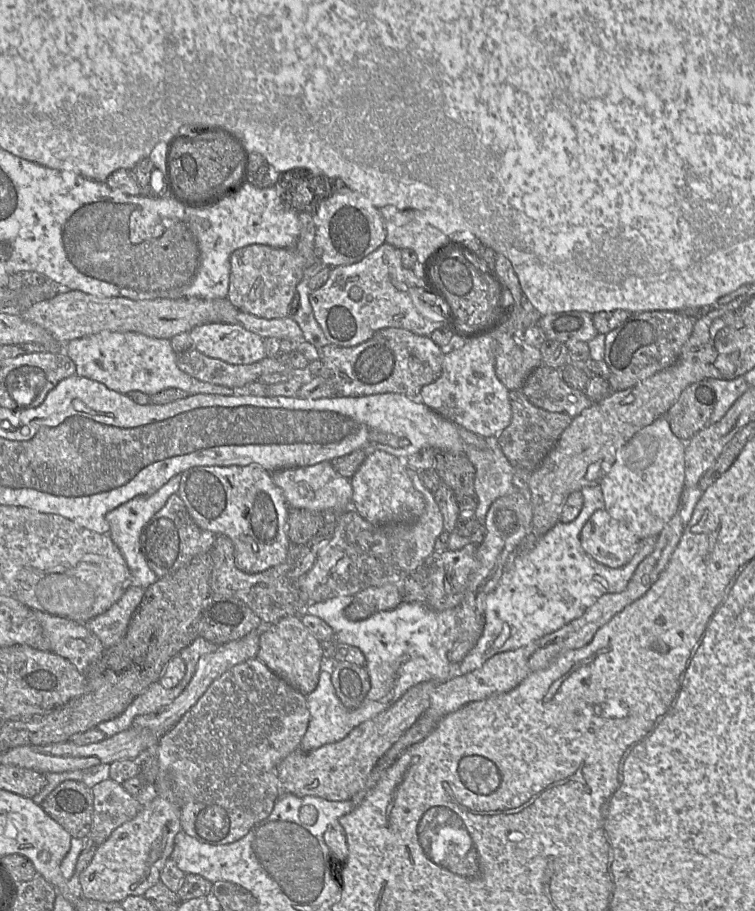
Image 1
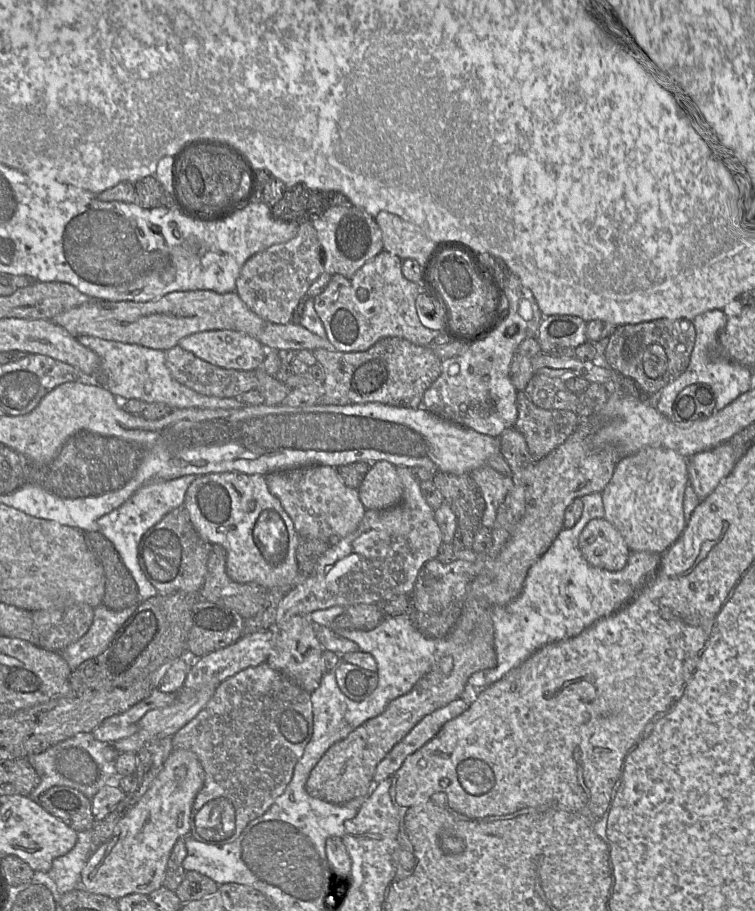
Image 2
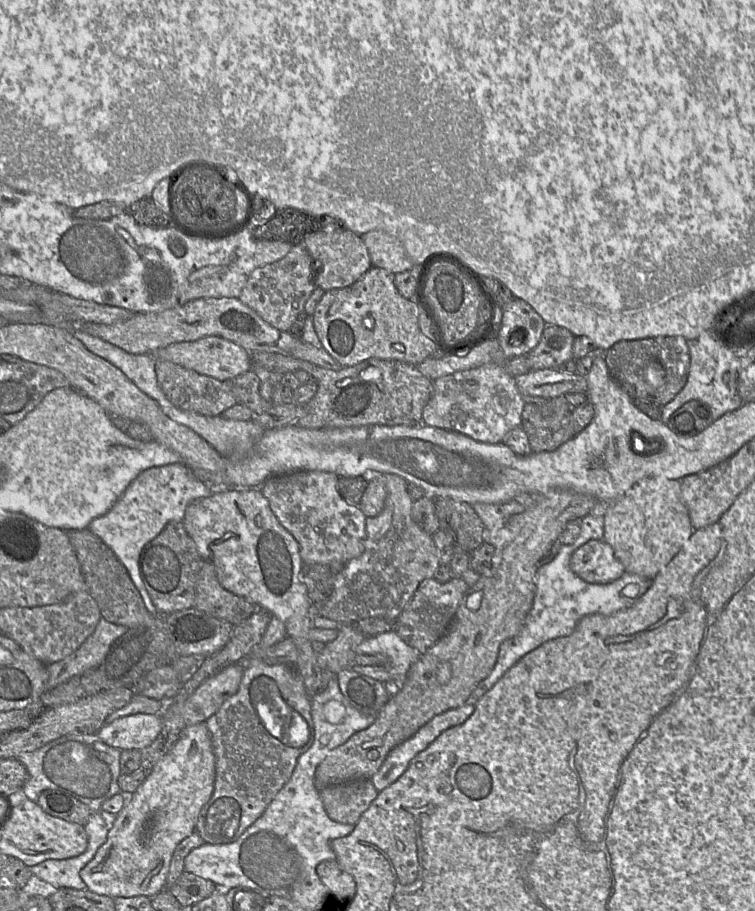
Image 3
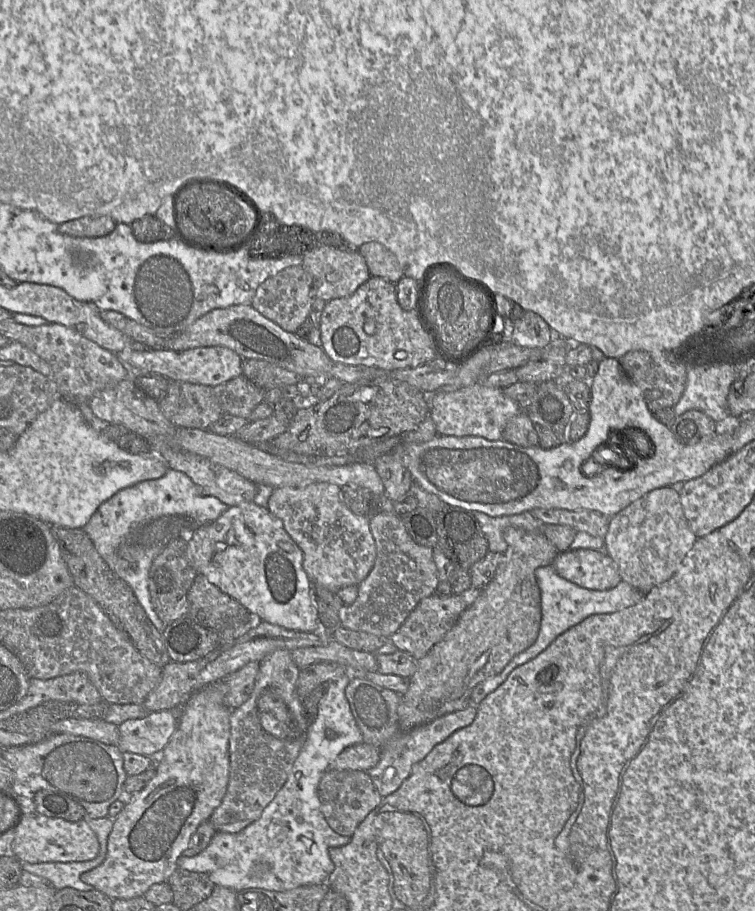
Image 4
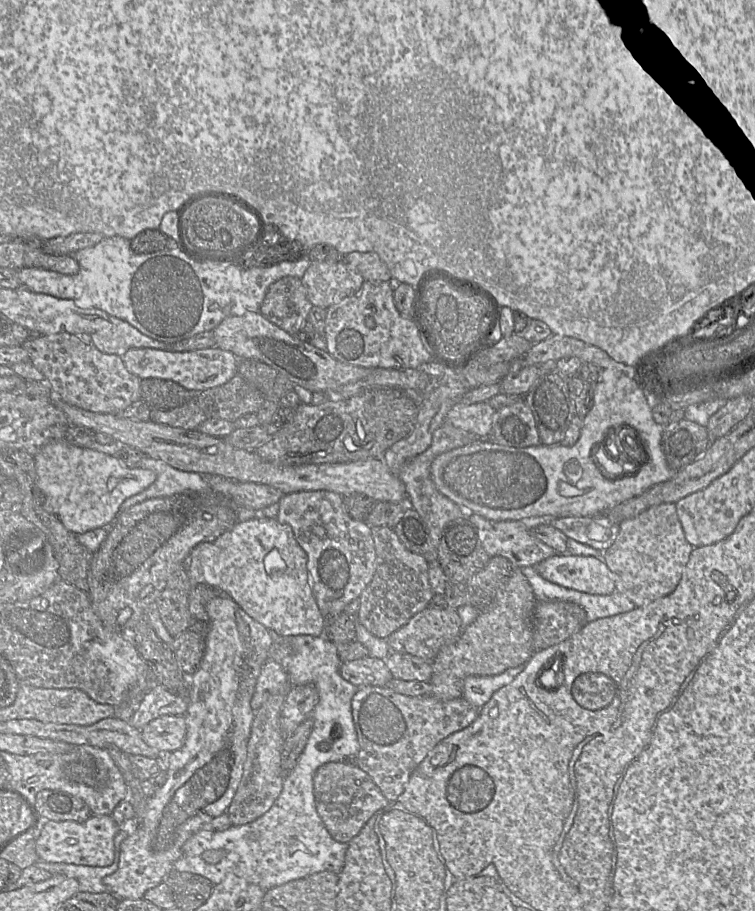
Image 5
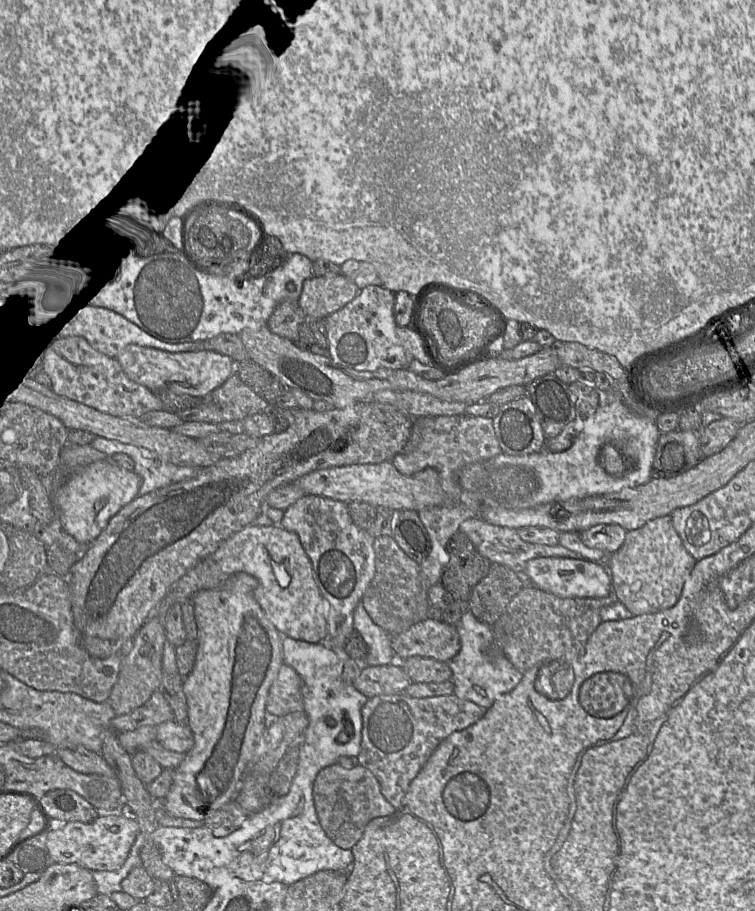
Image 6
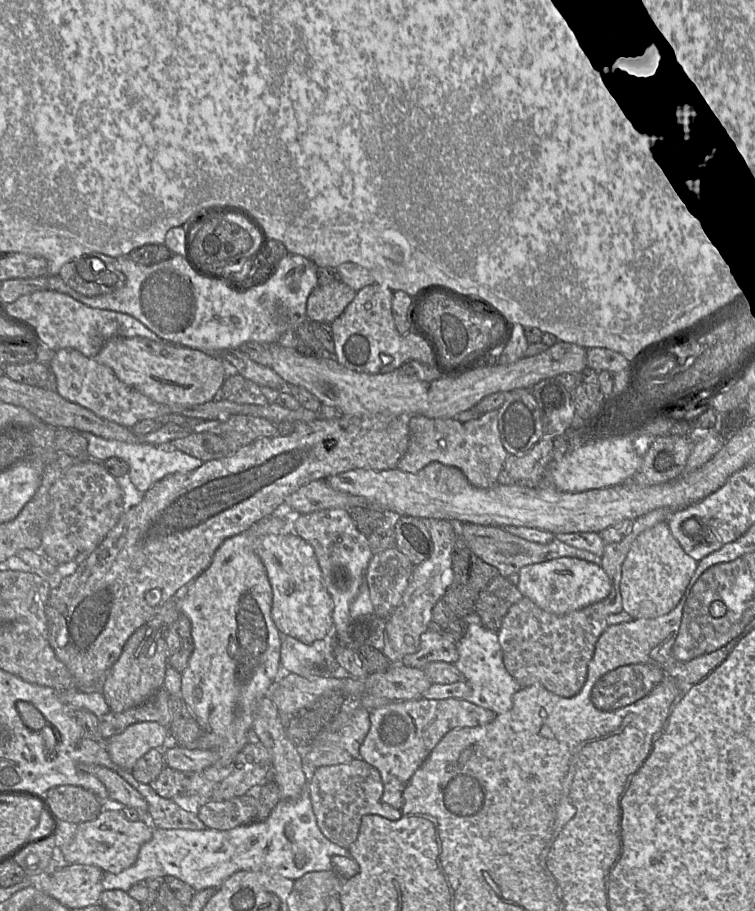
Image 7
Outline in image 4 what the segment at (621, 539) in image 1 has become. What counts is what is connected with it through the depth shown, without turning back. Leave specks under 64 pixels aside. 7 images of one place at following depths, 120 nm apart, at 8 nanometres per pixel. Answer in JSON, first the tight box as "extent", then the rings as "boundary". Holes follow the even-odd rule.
{"extent":[551,550,622,590],"boundary":[[[567,550],[551,565],[559,576],[587,589],[607,590],[622,581],[618,565],[604,550]]]}

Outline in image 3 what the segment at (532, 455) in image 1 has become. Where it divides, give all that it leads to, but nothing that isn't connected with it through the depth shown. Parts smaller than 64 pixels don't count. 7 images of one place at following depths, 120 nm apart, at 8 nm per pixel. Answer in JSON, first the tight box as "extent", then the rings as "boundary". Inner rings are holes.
{"extent":[522,396,574,453],"boundary":[[[564,396],[545,399],[542,397],[524,397],[522,428],[527,433],[533,453],[553,451],[574,437],[572,428],[572,407]]]}

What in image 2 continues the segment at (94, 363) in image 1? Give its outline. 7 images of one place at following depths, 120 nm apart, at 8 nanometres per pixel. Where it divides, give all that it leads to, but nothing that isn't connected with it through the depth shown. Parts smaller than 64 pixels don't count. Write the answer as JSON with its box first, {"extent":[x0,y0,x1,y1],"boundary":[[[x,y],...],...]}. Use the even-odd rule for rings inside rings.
{"extent":[76,335,243,409],"boundary":[[[80,335],[76,339],[100,358],[98,370],[91,376],[82,374],[81,382],[100,385],[120,400],[138,399],[147,403],[164,403],[172,409],[239,409],[243,407],[238,397],[205,396],[179,383],[166,366],[166,351],[86,335]]]}

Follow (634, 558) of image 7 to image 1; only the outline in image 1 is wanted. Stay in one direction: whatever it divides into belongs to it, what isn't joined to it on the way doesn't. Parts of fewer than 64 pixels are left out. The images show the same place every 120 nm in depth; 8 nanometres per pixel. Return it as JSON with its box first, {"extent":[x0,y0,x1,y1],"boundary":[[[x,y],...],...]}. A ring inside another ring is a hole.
{"extent":[600,416,686,539],"boundary":[[[666,416],[640,429],[617,452],[615,462],[600,481],[604,509],[614,519],[624,523],[639,539],[658,536],[677,512],[685,489],[685,452],[686,442],[672,432]]]}

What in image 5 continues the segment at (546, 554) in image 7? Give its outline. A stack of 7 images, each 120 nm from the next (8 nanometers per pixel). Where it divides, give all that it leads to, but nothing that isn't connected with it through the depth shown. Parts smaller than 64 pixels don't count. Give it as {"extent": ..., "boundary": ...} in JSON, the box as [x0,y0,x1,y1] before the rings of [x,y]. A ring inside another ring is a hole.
{"extent":[468,514,557,568],"boundary":[[[478,514],[468,519],[477,528],[483,549],[490,556],[503,556],[515,568],[535,566],[541,561],[557,554],[529,532],[525,521],[492,521]]]}

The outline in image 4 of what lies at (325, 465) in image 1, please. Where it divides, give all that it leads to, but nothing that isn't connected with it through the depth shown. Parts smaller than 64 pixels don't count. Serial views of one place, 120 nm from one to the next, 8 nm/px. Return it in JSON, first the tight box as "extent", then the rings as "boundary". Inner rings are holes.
{"extent":[267,483,376,593],"boundary":[[[313,483],[302,488],[274,488],[267,507],[279,518],[286,532],[303,552],[303,569],[312,585],[321,585],[337,593],[347,586],[358,586],[371,572],[376,560],[376,544],[369,519],[354,514],[342,500],[341,488],[330,483]]]}

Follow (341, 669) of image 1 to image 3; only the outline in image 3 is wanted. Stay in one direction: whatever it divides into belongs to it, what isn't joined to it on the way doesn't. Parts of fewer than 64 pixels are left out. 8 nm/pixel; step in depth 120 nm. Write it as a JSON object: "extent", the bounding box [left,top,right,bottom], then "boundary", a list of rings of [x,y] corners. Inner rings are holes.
{"extent":[336,668,394,716],"boundary":[[[351,668],[336,675],[340,690],[349,704],[364,715],[378,716],[394,689]]]}

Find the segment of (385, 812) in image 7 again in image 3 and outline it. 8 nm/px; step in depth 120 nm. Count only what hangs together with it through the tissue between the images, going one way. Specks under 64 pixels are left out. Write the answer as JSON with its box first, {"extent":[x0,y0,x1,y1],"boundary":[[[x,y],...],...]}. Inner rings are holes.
{"extent":[319,779,378,825],"boundary":[[[365,779],[326,787],[319,796],[331,820],[356,825],[378,793],[372,781]]]}

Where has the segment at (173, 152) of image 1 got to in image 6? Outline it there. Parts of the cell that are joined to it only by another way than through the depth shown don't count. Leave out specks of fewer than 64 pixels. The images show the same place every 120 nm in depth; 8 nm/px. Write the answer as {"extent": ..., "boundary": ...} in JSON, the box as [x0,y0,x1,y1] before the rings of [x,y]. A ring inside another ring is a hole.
{"extent":[182,204,263,266],"boundary":[[[200,204],[182,216],[183,251],[198,266],[228,264],[250,255],[261,243],[263,230],[258,221],[234,205]]]}

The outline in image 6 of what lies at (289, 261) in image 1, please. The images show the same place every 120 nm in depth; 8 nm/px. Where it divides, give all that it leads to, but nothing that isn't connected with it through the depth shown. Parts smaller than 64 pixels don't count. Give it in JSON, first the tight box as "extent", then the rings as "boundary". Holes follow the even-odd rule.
{"extent":[267,300,306,341],"boundary":[[[285,300],[276,307],[267,325],[273,333],[295,341],[298,338],[299,327],[306,320],[306,316],[299,301]]]}

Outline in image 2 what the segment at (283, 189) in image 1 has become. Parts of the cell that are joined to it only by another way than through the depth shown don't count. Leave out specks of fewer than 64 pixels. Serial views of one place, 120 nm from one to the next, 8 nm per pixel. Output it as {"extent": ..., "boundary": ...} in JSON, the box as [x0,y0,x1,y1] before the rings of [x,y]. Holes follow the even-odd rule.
{"extent":[271,185,352,225],"boundary":[[[295,185],[285,188],[271,211],[272,217],[278,221],[300,225],[313,222],[329,208],[341,205],[352,205],[342,193],[311,190],[304,185]]]}

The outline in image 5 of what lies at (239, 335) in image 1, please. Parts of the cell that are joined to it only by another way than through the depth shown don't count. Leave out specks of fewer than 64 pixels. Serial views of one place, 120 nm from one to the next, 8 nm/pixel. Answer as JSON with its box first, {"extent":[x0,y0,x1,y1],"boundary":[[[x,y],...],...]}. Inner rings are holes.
{"extent":[122,347,237,392],"boundary":[[[218,347],[192,351],[167,351],[155,348],[132,348],[122,356],[126,369],[140,379],[159,378],[174,381],[183,388],[200,392],[224,385],[237,374],[237,357]]]}

